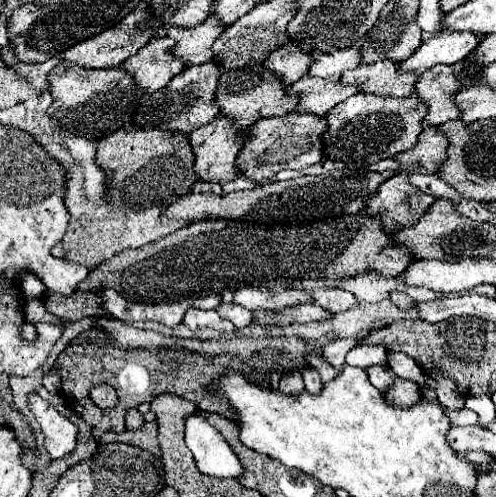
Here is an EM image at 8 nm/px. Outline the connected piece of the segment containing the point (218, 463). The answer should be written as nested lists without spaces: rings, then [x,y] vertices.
[[[192,415],[185,421],[185,441],[196,459],[198,469],[204,475],[222,479],[224,477],[238,479],[240,475],[244,475],[244,465],[240,463],[240,459],[236,459],[236,453],[232,451],[230,443],[224,443],[224,437],[210,426],[206,416]]]

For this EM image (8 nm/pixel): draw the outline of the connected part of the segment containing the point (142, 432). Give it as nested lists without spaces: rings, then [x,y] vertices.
[[[152,421],[152,423],[144,423],[140,429],[136,431],[124,431],[124,433],[108,433],[108,435],[102,435],[98,439],[98,445],[106,445],[106,443],[112,443],[112,441],[122,441],[122,443],[128,443],[128,445],[136,445],[144,451],[150,451],[152,455],[160,457],[160,445],[158,445],[158,423]]]

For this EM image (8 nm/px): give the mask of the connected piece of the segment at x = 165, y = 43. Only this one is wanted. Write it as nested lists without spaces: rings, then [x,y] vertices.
[[[162,37],[152,39],[148,47],[142,47],[132,59],[126,59],[122,65],[126,71],[132,71],[132,79],[144,87],[144,91],[158,91],[170,83],[174,75],[178,75],[184,67],[182,59],[174,59],[170,55],[170,47],[174,47],[174,39]]]

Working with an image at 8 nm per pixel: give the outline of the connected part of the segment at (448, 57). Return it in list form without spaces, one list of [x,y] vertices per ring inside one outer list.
[[[444,31],[434,35],[432,39],[424,41],[406,61],[398,63],[400,73],[424,73],[432,69],[434,65],[452,65],[462,61],[474,47],[478,47],[480,37],[464,31],[464,33],[454,33],[454,31]]]

